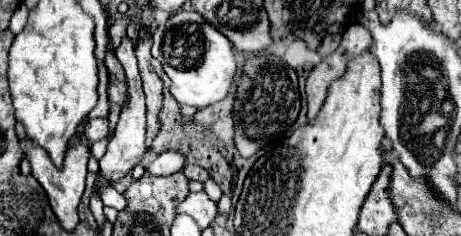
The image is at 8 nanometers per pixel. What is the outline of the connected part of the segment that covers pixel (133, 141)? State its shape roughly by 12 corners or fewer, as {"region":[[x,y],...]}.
{"region":[[123,38],[115,52],[127,102],[99,160],[111,182],[147,152],[145,94],[135,48]]}

